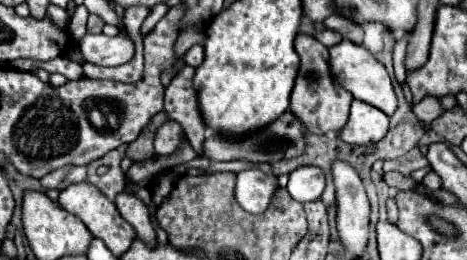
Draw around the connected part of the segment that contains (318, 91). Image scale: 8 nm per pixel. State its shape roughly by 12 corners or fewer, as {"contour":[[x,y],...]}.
{"contour":[[302,32],[290,110],[306,132],[340,132],[354,98],[334,80],[328,48]]}

